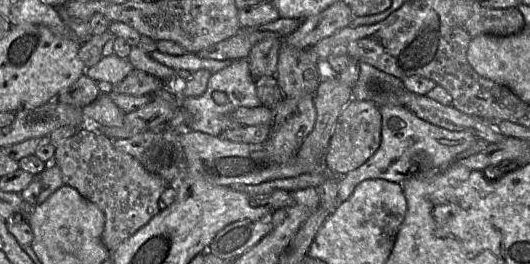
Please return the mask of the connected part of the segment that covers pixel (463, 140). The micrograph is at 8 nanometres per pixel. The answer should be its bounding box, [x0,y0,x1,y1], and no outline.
[338,104,477,203]

